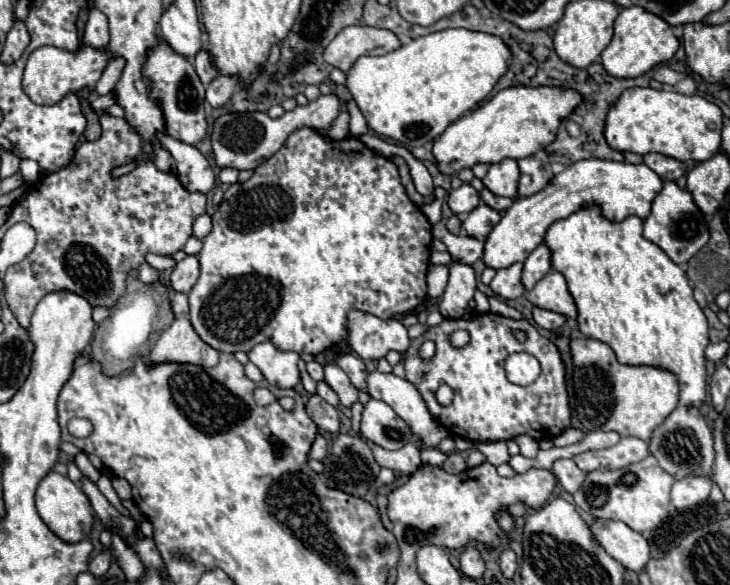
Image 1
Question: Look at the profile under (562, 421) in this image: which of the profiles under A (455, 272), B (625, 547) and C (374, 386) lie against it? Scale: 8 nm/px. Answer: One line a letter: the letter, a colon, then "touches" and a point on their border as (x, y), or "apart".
A: touches (452, 318)
B: apart
C: touches (426, 405)

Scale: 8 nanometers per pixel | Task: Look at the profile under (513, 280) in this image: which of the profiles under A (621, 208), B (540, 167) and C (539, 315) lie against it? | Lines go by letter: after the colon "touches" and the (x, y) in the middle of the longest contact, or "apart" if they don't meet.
A: touches (510, 265)
B: apart
C: apart

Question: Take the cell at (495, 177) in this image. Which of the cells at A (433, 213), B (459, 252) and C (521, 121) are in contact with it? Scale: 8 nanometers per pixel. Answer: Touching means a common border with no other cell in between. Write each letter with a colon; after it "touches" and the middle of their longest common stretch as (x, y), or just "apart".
A: apart
B: apart
C: touches (502, 160)

